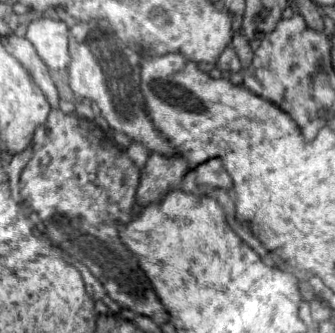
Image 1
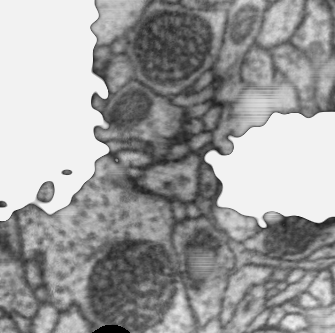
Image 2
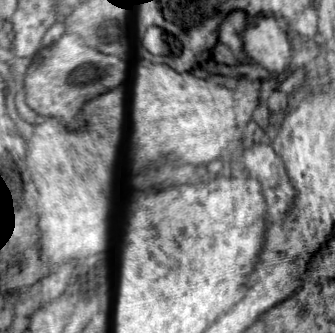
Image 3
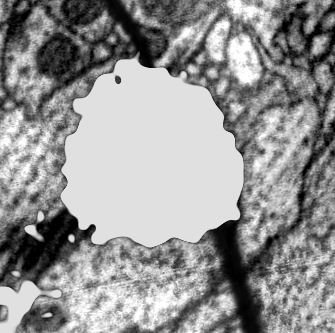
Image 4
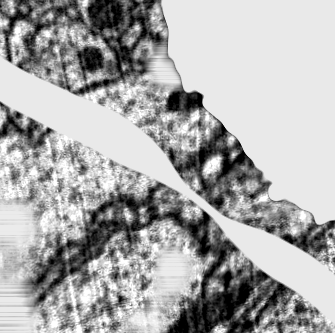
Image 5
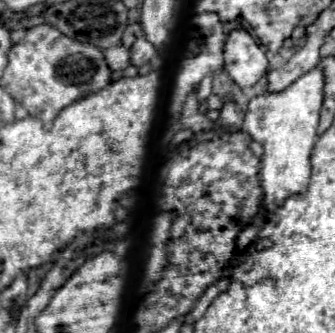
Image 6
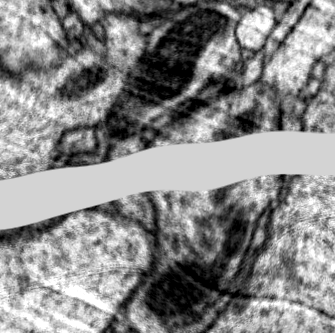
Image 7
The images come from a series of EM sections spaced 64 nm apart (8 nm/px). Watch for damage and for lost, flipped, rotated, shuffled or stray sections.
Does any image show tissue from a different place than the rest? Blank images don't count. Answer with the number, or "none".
2

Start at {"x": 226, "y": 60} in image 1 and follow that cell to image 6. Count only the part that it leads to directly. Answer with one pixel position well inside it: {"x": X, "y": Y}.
{"x": 143, "y": 51}

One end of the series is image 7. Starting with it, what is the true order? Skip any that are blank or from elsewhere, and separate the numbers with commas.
7, 1, 5, 6, 4, 3

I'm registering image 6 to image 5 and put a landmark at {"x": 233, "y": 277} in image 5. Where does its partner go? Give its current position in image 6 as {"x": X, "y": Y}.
{"x": 186, "y": 241}

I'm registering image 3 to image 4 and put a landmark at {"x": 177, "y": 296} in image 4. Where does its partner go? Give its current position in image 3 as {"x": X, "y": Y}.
{"x": 195, "y": 311}

